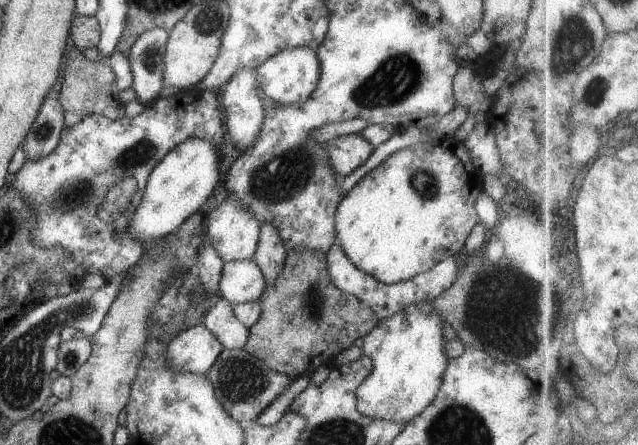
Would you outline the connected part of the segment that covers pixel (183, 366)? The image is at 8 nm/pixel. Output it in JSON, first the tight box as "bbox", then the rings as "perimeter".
{"bbox":[166,323,223,374],"perimeter":[[[202,323],[183,330],[166,348],[167,366],[176,372],[205,374],[223,352],[220,340]]]}

